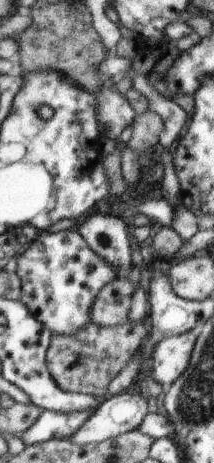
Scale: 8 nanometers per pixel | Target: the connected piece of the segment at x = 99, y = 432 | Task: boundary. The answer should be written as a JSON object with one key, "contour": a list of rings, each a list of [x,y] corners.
{"contour":[[[145,393],[108,396],[68,440],[79,445],[99,443],[138,429],[147,414]]]}

